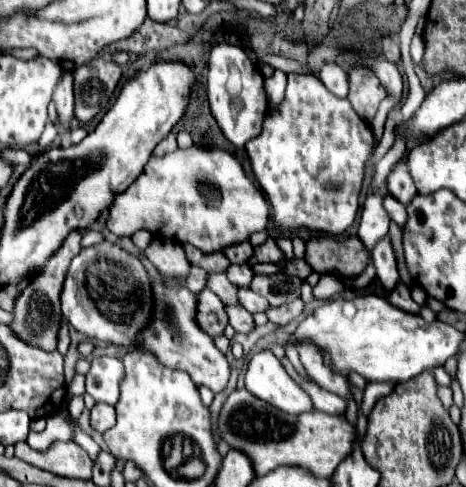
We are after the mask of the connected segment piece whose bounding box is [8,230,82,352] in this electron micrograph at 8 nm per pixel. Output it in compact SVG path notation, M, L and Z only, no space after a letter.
M74 230L62 244L62 250L52 256L52 260L26 284L22 294L16 300L16 306L12 310L14 320L8 324L12 332L26 344L38 346L46 352L54 352L58 346L58 330L62 324L62 308L60 308L60 292L68 274L70 260L82 250L82 232Z

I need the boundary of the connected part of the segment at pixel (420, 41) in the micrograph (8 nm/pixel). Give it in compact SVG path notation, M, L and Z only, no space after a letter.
M414 34L414 40L412 40L412 60L414 64L422 62L422 56L424 56L424 38L422 34Z

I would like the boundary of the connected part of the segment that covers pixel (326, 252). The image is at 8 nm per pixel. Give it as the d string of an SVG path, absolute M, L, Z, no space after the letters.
M314 236L306 242L306 262L316 272L340 272L346 278L354 278L368 266L370 252L358 236L346 240Z

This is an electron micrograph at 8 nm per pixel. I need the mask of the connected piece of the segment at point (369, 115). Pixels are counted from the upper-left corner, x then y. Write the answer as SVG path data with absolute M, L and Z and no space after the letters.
M354 68L354 70L350 70L348 78L350 78L348 100L352 102L354 110L366 122L372 122L372 118L376 116L380 100L386 96L386 90L382 88L382 84L374 76L374 72L370 72L366 68Z

